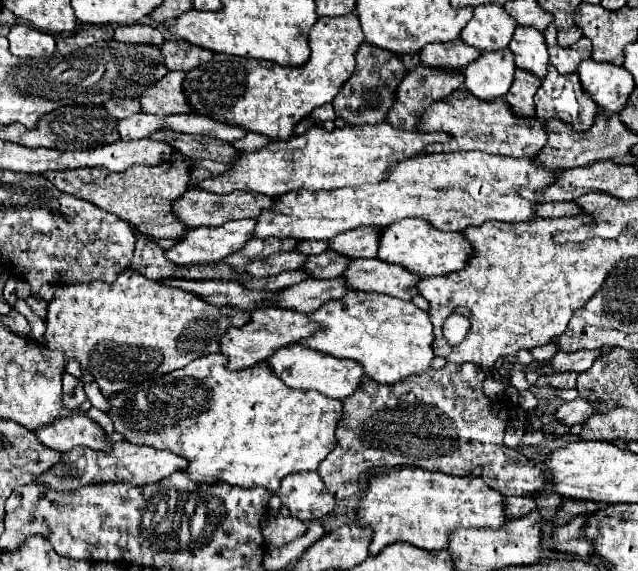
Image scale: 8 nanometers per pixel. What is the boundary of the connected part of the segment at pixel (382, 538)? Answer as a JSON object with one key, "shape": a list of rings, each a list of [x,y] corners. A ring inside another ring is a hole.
{"shape":[[[406,467],[372,477],[358,507],[358,523],[374,529],[370,555],[378,555],[394,541],[404,541],[426,551],[440,551],[448,547],[450,533],[456,527],[500,529],[508,519],[502,513],[502,501],[504,495],[490,489],[482,477],[452,477]]]}

